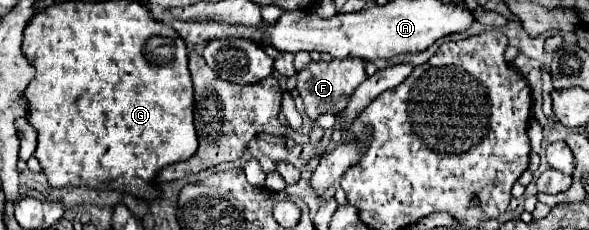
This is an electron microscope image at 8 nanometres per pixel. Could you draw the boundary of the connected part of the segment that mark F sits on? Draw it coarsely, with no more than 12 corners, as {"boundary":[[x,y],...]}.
{"boundary":[[362,59],[310,61],[296,91],[312,119],[312,143],[316,119],[338,115],[364,79]]}

